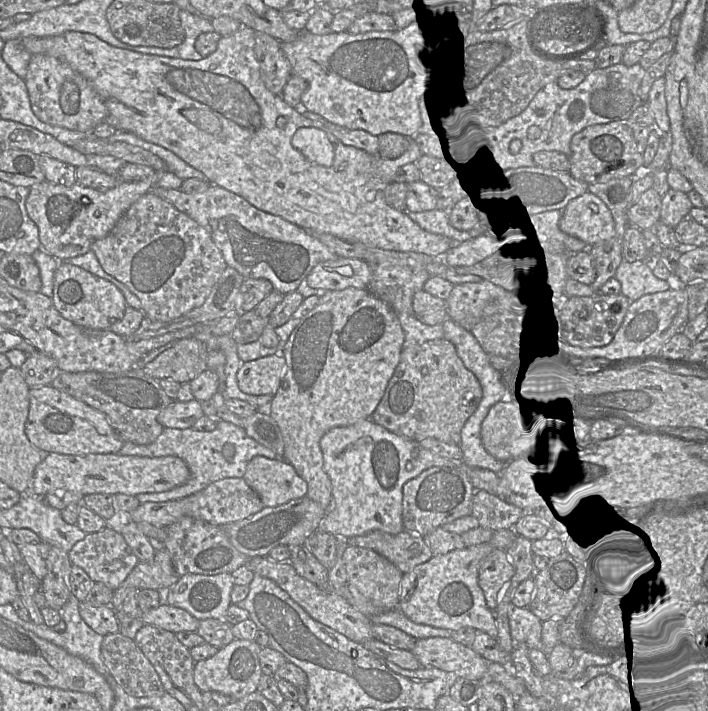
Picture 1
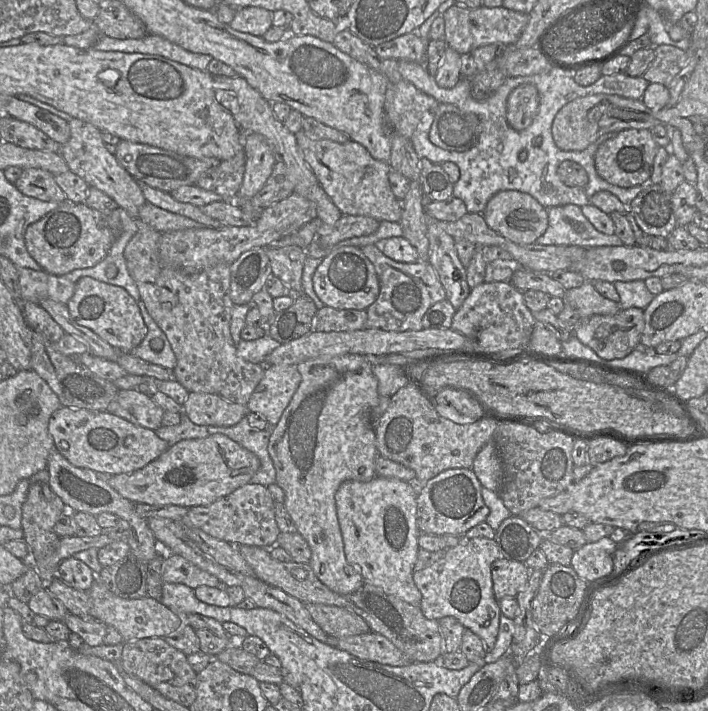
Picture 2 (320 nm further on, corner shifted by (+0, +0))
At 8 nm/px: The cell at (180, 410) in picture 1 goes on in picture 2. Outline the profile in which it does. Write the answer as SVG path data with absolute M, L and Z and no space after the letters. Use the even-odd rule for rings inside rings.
M121 389L107 412L135 425L155 431L162 426L165 411L148 394L137 389Z

